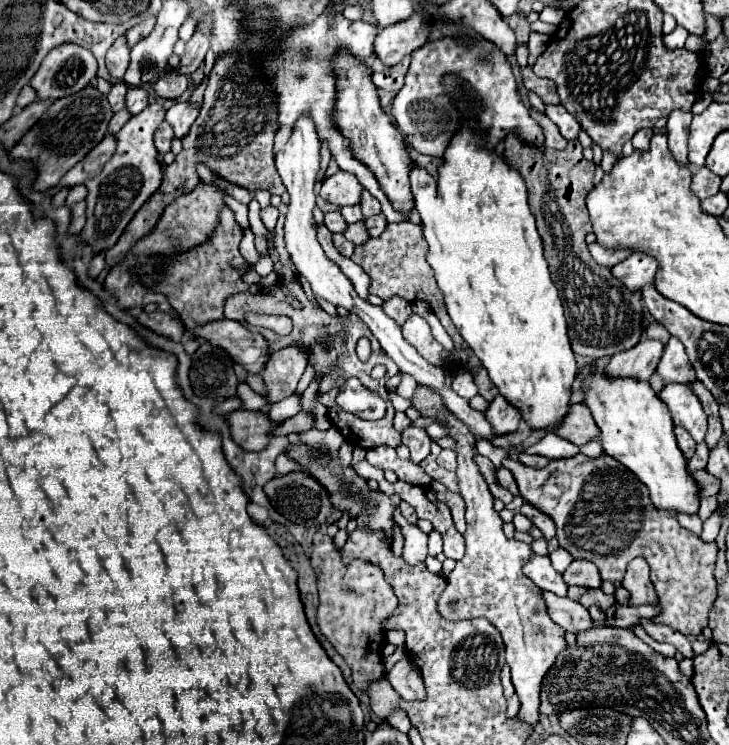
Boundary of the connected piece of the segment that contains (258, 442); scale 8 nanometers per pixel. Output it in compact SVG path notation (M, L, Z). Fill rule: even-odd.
M234 410L228 414L230 434L232 440L246 452L260 452L266 448L270 436L270 430L278 424L270 422L266 414L262 412L250 412L250 410Z

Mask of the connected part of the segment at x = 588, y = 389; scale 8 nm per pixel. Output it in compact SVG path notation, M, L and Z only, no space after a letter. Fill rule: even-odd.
M594 368L582 378L580 388L584 404L590 408L602 432L604 452L632 470L638 480L648 486L654 506L696 514L700 506L698 486L686 468L686 458L682 458L682 452L676 446L670 410L650 384L636 378L610 378Z

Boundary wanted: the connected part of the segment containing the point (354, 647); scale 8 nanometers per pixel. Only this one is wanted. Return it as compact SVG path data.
M324 536L314 540L310 560L316 572L320 594L320 604L316 608L318 628L350 666L354 684L360 690L366 690L372 680L382 676L382 622L394 612L398 600L394 598L390 584L382 578L382 572L376 566L370 566L370 562L352 562L350 566L342 566L340 550L336 550L332 540Z

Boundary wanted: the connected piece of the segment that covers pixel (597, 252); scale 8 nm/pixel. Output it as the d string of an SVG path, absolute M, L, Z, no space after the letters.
M592 242L588 248L590 248L592 258L594 258L598 264L602 264L602 266L610 266L610 268L616 266L618 262L626 260L626 258L632 254L632 250L626 250L626 248L612 250L612 248L604 248L604 246L598 244L598 242Z

